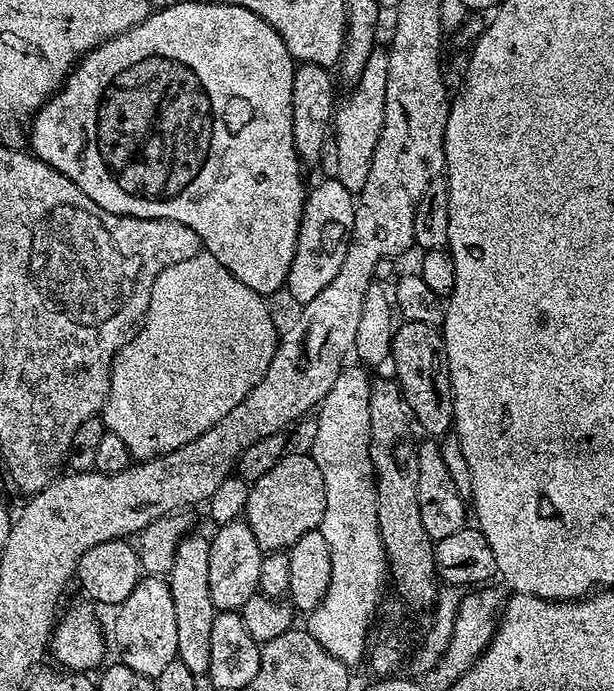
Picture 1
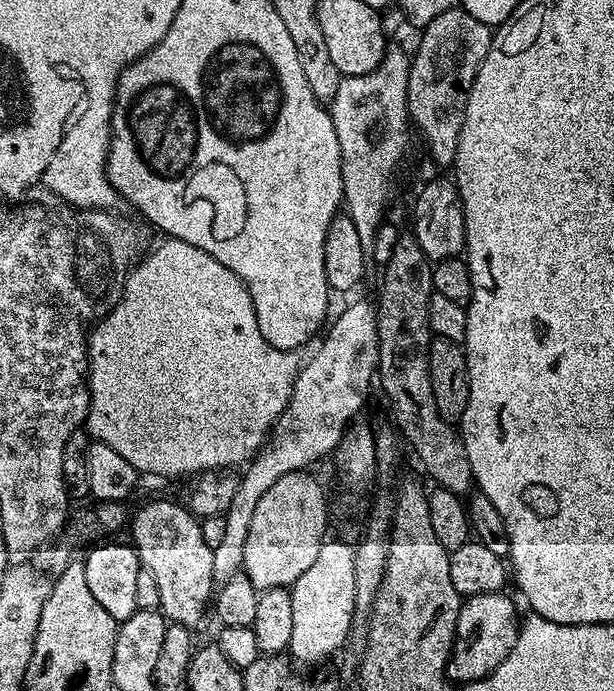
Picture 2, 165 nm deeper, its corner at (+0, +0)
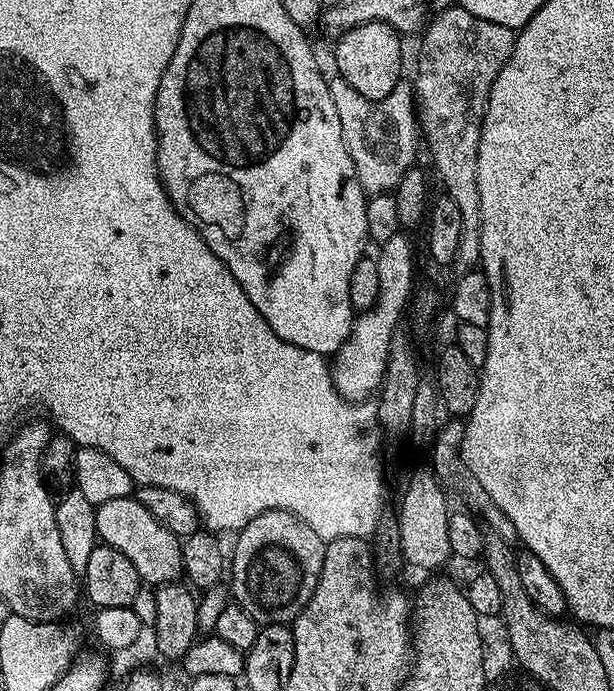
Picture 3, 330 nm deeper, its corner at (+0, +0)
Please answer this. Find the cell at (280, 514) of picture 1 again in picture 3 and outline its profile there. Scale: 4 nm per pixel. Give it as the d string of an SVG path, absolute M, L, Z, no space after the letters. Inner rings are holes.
M286 510L258 514L258 518L240 529L235 540L236 545L230 548L231 599L246 610L258 626L291 625L318 586L325 540L318 538L304 520Z

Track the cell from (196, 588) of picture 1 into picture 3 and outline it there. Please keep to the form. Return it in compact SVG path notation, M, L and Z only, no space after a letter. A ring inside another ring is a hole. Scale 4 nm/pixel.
M135 495L114 498L96 505L96 535L103 543L117 548L138 570L141 581L148 586L170 584L181 579L184 563L180 553L181 541L144 506Z

